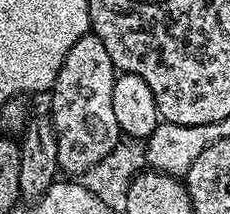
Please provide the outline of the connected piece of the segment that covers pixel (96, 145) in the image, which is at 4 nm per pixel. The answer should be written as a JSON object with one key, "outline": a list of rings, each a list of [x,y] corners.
{"outline":[[[92,32],[79,38],[50,89],[49,117],[56,132],[56,158],[58,169],[69,176],[79,176],[90,166],[103,160],[121,140],[121,131],[112,109],[112,91],[117,77],[111,56],[103,42]]]}

